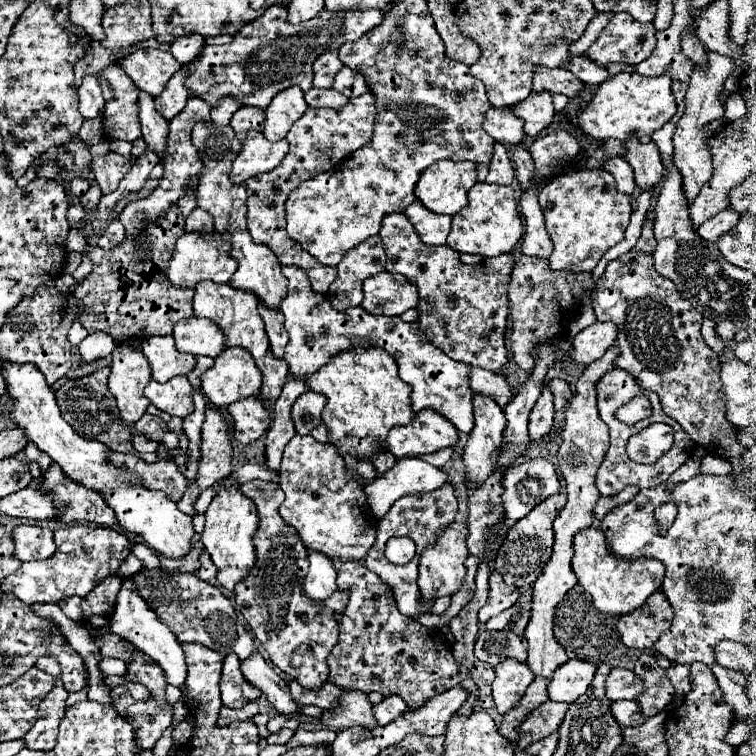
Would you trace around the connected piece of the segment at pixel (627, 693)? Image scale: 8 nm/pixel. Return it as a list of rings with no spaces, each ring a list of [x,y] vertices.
[[[611,669],[607,675],[607,697],[611,701],[621,701],[621,699],[633,699],[641,697],[643,693],[643,683],[641,677],[635,677],[631,669]]]

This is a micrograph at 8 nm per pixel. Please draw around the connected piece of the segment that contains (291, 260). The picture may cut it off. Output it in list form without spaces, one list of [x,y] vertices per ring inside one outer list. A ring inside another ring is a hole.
[[[365,93],[357,99],[351,99],[341,109],[313,109],[309,107],[307,113],[303,113],[287,133],[287,141],[291,145],[289,153],[285,155],[285,161],[273,169],[273,173],[263,173],[261,177],[249,179],[247,185],[247,229],[255,243],[265,243],[273,249],[281,265],[297,265],[305,269],[313,291],[327,293],[329,285],[337,277],[337,269],[321,265],[317,259],[313,259],[301,245],[297,245],[285,231],[285,201],[301,181],[307,181],[309,177],[315,177],[317,173],[333,169],[343,157],[357,151],[359,147],[367,145],[373,137],[373,119],[377,115],[375,109],[375,97],[371,93]]]

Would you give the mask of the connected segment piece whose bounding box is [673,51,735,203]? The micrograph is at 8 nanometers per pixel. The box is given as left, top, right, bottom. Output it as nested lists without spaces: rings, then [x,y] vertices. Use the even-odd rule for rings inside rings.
[[[707,51],[707,63],[705,65],[695,65],[693,73],[691,73],[691,85],[685,93],[685,113],[679,119],[677,127],[675,127],[675,135],[673,135],[673,163],[677,165],[679,173],[683,175],[683,189],[685,195],[689,199],[689,203],[697,197],[701,185],[711,177],[711,155],[707,149],[707,135],[703,133],[703,125],[713,121],[713,119],[721,119],[723,117],[723,105],[717,101],[719,91],[723,89],[725,79],[733,73],[735,65],[731,57],[719,55],[715,51]]]

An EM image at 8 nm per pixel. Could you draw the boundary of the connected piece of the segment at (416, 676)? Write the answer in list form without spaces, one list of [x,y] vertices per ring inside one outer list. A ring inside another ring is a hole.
[[[333,559],[333,567],[337,571],[337,586],[339,589],[349,589],[349,603],[339,619],[341,633],[339,633],[339,643],[333,647],[329,655],[329,683],[349,691],[349,689],[359,689],[359,691],[379,691],[381,695],[399,695],[411,709],[423,705],[429,697],[447,691],[455,685],[459,685],[465,677],[469,677],[469,671],[465,665],[459,665],[453,659],[453,653],[449,651],[449,643],[445,635],[437,629],[423,627],[423,631],[409,631],[411,619],[401,615],[391,587],[385,585],[375,573],[371,573],[363,561],[339,561]]]

